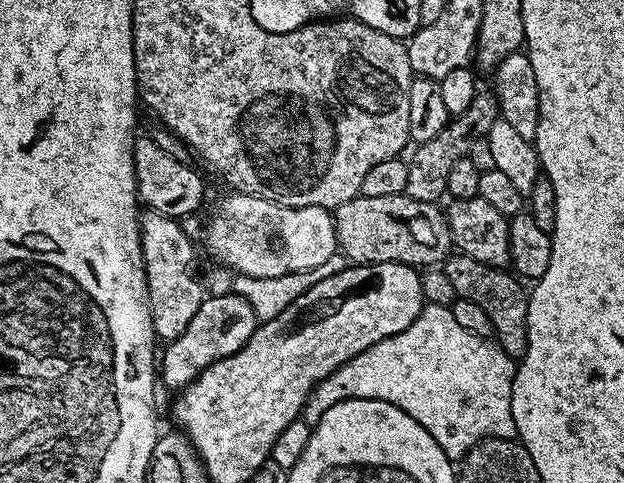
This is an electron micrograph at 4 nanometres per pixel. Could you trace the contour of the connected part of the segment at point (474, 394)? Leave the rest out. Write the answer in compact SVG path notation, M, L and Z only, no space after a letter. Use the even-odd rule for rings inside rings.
M426 304L420 309L419 316L402 332L366 348L346 364L342 364L333 374L326 376L312 389L308 403L304 405L303 421L314 424L322 420L329 408L334 408L342 400L373 398L386 400L402 412L414 416L430 436L453 460L462 460L485 438L511 439L516 433L512 415L512 381L516 375L517 363L492 338L470 336L466 328L454 320L451 309L446 306Z

